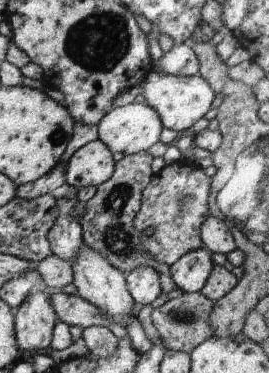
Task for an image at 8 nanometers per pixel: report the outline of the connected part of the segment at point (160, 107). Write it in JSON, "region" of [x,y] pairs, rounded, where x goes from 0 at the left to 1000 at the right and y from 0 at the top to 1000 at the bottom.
{"region":[[[569,188],[520,231],[532,236],[528,255],[595,311],[602,335],[662,357],[706,346],[740,316],[755,316],[784,295],[803,255],[743,201],[651,204],[580,196]]]}

